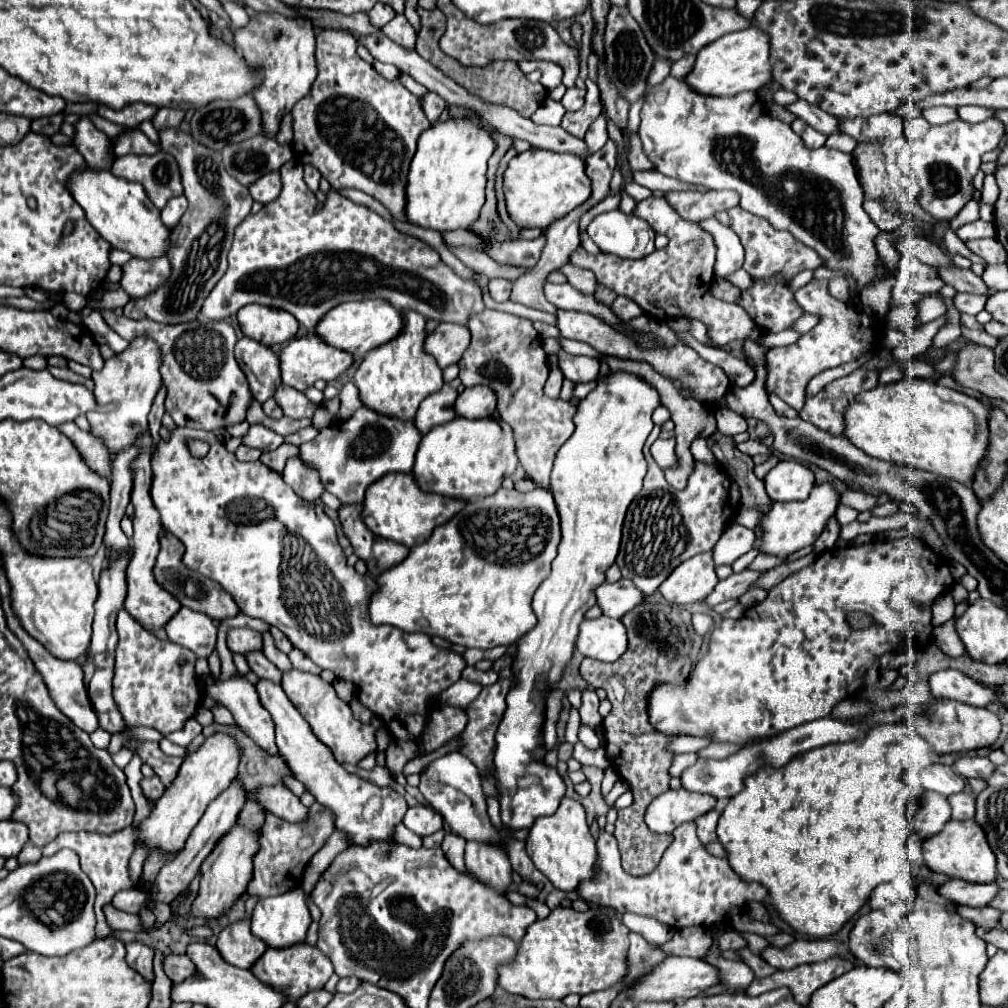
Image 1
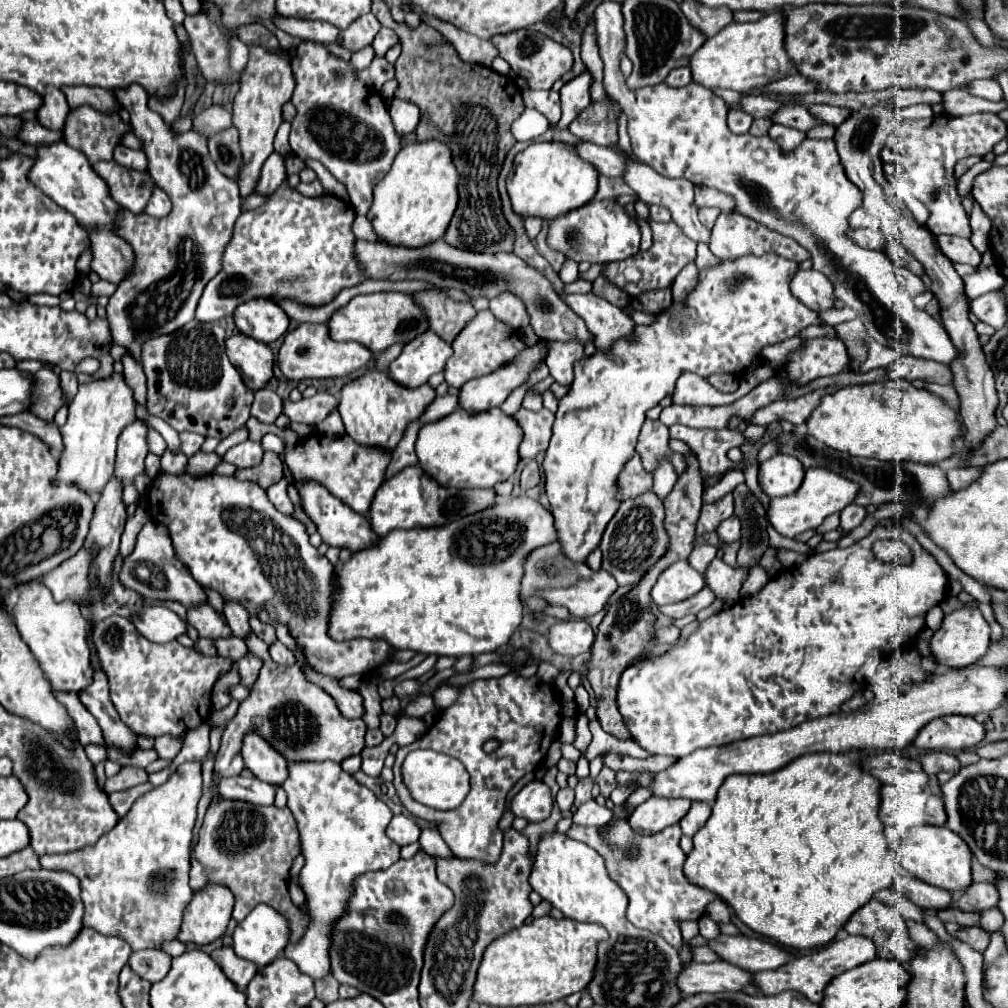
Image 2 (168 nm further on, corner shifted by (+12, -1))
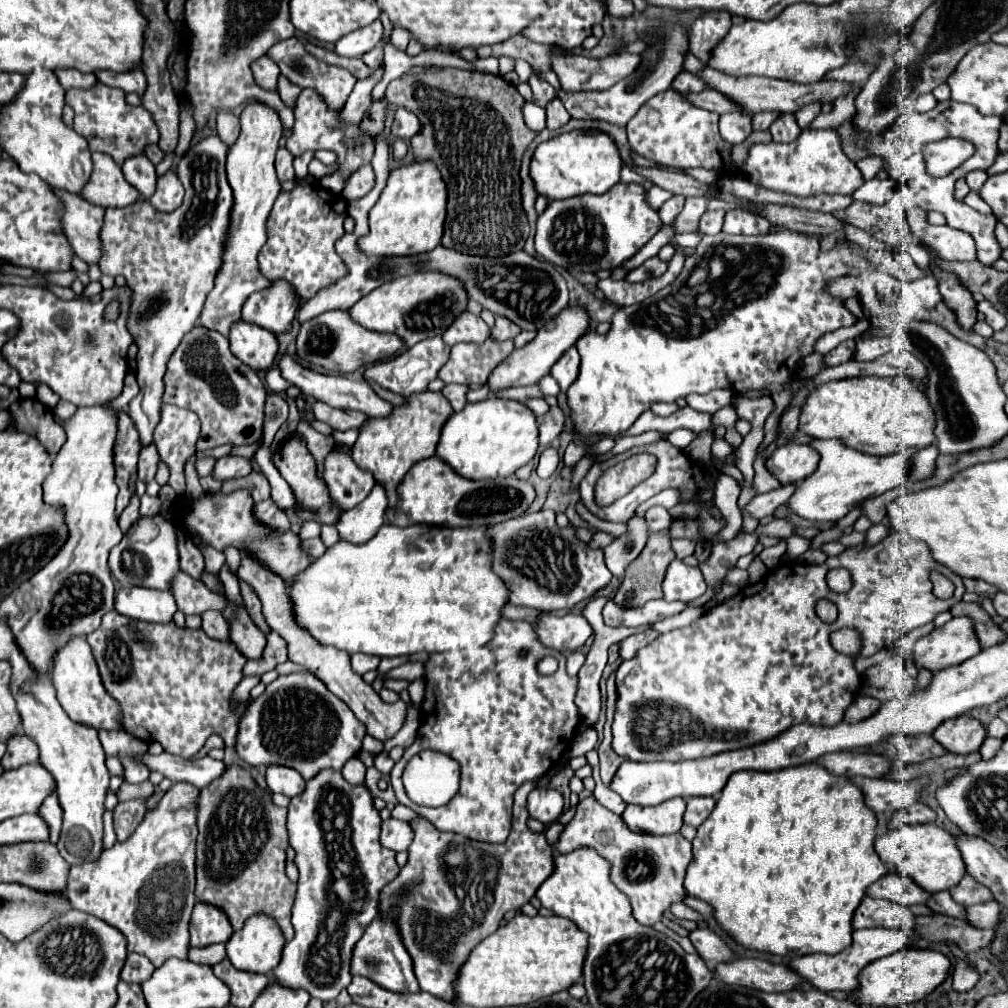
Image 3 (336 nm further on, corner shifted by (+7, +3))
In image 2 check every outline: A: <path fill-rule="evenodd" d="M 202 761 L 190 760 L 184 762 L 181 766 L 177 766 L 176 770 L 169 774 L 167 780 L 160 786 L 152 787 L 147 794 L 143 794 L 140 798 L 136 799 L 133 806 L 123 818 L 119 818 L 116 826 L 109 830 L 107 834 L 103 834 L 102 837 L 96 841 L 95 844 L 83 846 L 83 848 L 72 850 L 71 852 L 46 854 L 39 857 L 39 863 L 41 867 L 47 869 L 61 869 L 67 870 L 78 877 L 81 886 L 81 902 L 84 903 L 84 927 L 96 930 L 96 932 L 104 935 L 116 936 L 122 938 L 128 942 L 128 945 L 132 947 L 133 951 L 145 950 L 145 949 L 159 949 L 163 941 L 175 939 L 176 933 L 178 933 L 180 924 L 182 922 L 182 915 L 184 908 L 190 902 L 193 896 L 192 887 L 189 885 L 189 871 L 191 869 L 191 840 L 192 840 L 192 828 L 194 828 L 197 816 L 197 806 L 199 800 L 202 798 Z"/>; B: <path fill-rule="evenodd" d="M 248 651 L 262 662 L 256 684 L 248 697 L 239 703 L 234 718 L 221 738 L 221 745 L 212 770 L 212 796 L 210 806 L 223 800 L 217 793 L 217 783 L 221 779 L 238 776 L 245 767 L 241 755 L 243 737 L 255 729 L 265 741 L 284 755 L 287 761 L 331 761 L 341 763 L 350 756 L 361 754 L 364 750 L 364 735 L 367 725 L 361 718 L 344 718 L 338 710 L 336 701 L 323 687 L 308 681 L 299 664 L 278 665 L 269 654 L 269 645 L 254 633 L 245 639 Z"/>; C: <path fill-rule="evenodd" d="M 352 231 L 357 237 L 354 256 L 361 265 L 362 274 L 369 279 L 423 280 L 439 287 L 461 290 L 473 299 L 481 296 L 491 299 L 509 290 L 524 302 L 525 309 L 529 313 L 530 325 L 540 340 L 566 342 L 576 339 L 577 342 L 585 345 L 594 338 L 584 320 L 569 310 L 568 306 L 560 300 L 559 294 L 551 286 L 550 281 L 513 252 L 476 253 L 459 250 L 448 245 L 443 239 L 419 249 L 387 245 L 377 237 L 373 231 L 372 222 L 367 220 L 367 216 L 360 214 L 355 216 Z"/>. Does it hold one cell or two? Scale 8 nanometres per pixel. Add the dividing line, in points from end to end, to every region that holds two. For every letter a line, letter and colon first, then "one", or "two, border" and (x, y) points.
A: one
B: one
C: two, border (357, 239), (363, 238), (368, 241), (385, 244)

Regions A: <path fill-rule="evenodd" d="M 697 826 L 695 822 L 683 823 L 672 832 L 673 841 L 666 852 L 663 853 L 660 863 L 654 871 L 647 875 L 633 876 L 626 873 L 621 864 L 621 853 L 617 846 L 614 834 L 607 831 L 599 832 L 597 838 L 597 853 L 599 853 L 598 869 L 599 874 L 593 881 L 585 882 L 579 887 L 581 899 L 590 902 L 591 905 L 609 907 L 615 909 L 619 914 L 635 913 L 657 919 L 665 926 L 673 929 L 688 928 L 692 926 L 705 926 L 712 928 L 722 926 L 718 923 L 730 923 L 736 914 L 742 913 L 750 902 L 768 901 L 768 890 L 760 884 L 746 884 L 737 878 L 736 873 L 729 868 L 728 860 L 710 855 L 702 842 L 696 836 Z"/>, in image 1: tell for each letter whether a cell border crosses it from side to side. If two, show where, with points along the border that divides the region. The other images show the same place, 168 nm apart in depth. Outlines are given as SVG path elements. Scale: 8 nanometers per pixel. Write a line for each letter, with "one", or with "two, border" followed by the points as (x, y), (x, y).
A: one

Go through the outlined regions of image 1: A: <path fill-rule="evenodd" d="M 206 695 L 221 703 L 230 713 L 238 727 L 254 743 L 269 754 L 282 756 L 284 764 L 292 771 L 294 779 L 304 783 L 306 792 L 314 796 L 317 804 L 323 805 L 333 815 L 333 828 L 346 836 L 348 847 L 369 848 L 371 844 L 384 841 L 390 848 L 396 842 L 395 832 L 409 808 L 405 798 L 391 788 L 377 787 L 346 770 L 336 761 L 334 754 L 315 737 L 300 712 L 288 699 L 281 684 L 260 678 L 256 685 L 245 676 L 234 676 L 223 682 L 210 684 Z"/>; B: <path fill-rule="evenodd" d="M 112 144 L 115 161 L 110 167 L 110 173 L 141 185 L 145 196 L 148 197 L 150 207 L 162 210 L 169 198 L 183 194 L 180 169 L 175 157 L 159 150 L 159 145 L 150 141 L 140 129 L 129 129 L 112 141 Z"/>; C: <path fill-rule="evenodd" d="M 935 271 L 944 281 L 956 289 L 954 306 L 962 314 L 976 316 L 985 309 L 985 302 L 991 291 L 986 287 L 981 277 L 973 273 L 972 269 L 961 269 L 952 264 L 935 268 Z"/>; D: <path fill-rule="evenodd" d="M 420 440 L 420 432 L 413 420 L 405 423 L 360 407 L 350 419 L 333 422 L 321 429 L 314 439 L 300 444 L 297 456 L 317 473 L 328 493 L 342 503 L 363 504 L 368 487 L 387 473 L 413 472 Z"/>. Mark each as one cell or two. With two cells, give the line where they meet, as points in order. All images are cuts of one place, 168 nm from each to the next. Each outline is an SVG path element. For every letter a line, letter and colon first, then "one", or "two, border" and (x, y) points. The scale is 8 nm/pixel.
A: two, border (255, 685), (257, 697), (269, 712), (274, 723), (274, 741), (279, 753)
B: two, border (159, 151), (150, 155), (124, 154), (115, 156)
C: two, border (957, 293), (972, 292), (987, 296)
D: one

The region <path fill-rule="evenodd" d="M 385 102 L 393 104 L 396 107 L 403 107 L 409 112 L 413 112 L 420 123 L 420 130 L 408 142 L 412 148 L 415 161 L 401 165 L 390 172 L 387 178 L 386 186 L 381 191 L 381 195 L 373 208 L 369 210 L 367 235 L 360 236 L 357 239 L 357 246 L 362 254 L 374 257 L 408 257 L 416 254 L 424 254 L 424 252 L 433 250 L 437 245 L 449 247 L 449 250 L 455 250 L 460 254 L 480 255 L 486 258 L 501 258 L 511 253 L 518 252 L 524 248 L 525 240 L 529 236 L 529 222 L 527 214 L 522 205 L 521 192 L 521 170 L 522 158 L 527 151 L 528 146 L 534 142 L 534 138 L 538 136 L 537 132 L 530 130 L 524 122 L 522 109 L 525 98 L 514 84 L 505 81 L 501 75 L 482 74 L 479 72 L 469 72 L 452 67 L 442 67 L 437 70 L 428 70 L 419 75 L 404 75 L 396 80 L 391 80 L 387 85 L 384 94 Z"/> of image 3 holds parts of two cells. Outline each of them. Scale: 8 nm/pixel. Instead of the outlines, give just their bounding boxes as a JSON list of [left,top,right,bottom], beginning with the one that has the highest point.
[[384,67,538,258],[357,161,447,257]]

